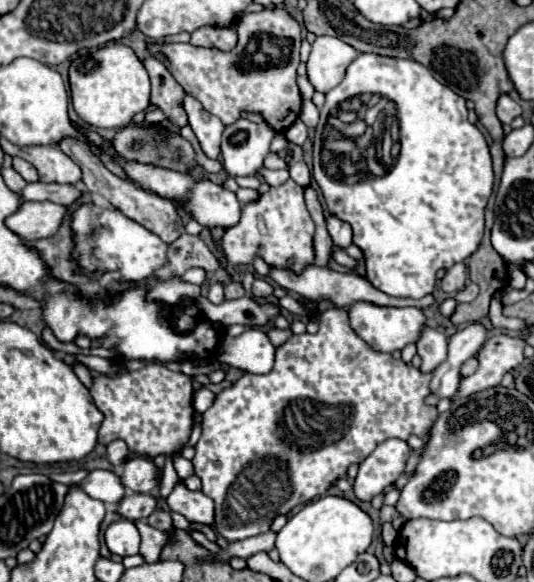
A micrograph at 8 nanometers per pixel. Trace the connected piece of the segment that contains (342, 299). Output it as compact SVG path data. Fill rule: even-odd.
M307 266L299 276L293 274L291 270L279 270L279 268L271 268L271 278L285 290L291 290L303 298L309 298L309 300L325 300L337 308L349 308L353 306L355 302L369 302L369 304L377 304L377 306L397 306L397 308L405 308L405 306L415 306L415 308L427 308L431 304L435 304L435 298L429 294L429 296L423 296L419 300L411 300L411 298L393 298L393 296L387 296L379 290L375 290L367 278L363 276L357 276L357 274L341 274L341 272L335 272L331 268L321 268L321 266Z

